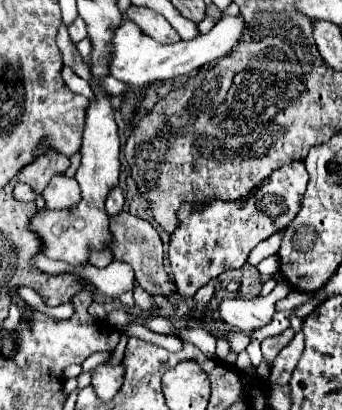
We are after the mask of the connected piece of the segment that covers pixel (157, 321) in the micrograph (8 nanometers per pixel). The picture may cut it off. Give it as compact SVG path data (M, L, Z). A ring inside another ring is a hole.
M150 316L148 322L144 322L144 326L148 326L152 332L160 332L160 334L172 334L174 322L162 316Z

